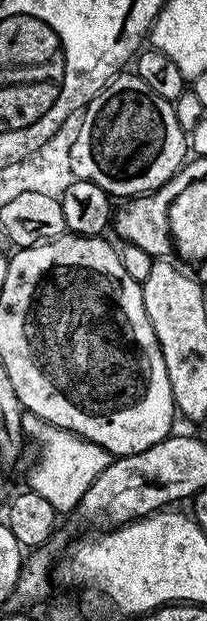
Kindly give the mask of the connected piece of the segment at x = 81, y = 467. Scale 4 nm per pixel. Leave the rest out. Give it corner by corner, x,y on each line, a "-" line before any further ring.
28,413
23,417
23,429
30,440
37,442
37,464
29,475
28,490
47,497
58,513
80,508
83,493
91,489
91,481
107,469
110,454
99,445
81,439
73,431
62,431
60,427
43,421
37,415

